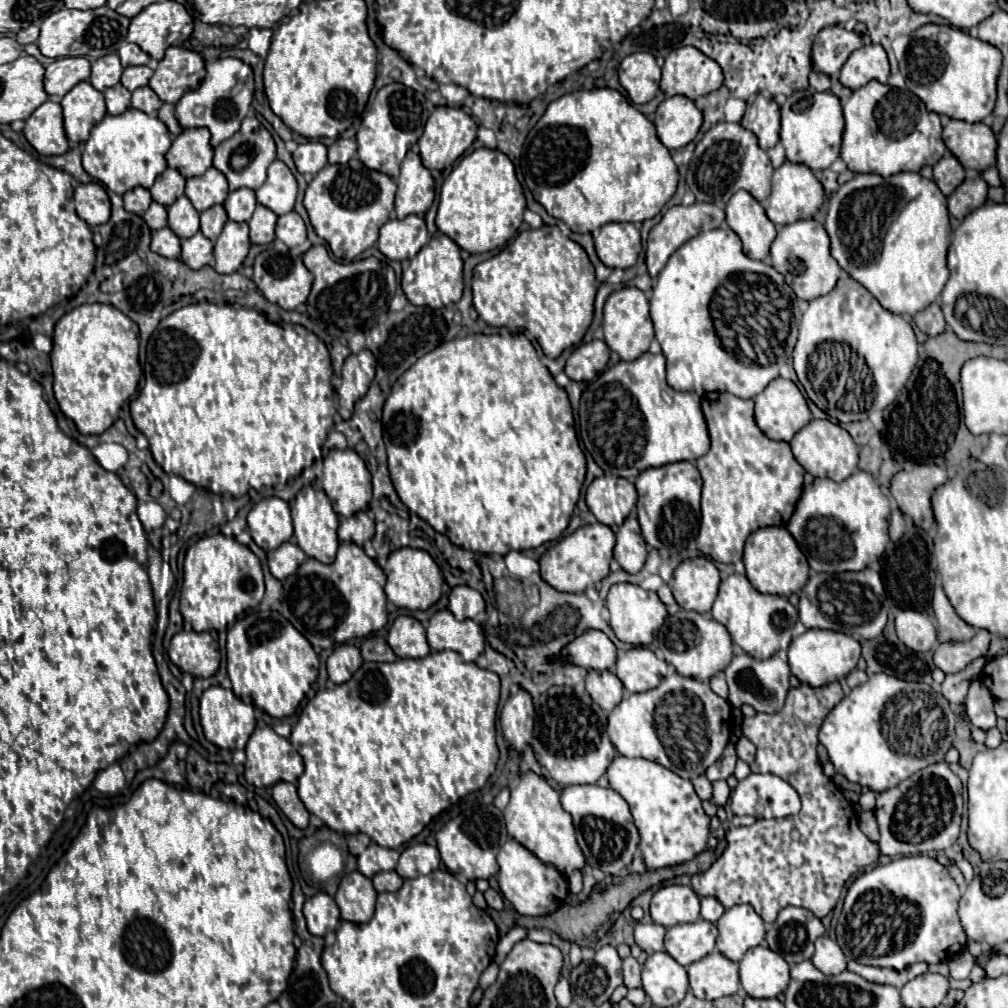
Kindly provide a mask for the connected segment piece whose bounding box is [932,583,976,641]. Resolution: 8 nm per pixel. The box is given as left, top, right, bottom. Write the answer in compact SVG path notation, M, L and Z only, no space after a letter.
M936 583L932 607L934 607L934 613L936 613L936 621L938 621L938 641L972 639L974 637L976 629L958 617L958 613L954 611L954 607L948 601L940 583Z

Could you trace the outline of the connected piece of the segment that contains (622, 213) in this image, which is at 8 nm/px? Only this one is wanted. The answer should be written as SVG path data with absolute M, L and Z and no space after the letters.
M604 87L604 89L580 89L580 91L574 91L570 95L564 95L564 97L556 99L556 101L552 101L546 107L544 115L540 117L540 121L530 129L530 133L526 137L526 143L524 143L524 149L522 149L522 159L520 159L520 169L524 173L524 181L526 181L528 189L532 191L534 199L538 203L542 203L542 207L552 217L562 219L574 233L594 233L604 223L612 223L612 221L630 221L630 223L636 223L636 221L652 219L654 215L660 213L660 209L666 205L666 201L674 195L676 185L678 185L678 169L676 169L676 163L672 161L670 151L658 139L654 123L648 121L634 105L630 105L628 99L622 93L618 93L616 89L608 89L608 87Z

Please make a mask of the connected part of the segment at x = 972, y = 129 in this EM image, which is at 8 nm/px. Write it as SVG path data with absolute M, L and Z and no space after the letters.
M950 119L950 123L944 127L942 139L966 169L984 171L996 163L996 135L982 121L968 123Z

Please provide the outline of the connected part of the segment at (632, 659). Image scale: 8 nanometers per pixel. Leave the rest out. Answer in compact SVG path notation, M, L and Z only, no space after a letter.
M634 647L626 653L622 653L616 661L616 675L618 679L622 681L622 685L630 691L630 693L642 693L642 691L648 691L648 689L654 689L660 685L660 681L664 679L668 671L668 665L664 659L658 659L654 651L646 649L646 647Z

